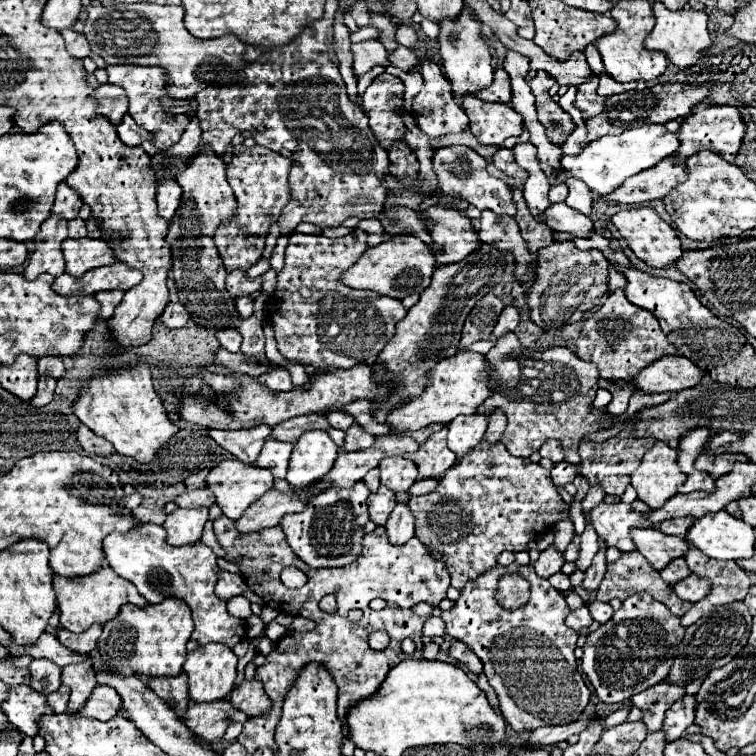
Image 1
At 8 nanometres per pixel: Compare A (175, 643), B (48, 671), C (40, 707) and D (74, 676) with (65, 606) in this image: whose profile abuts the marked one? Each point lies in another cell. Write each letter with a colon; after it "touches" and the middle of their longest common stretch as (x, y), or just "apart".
A: touches (120, 609)
B: apart
C: apart
D: apart

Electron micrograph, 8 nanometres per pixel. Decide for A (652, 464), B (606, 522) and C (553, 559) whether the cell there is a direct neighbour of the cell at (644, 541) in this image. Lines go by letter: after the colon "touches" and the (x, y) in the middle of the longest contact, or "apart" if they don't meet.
A: apart
B: touches (639, 527)
C: apart

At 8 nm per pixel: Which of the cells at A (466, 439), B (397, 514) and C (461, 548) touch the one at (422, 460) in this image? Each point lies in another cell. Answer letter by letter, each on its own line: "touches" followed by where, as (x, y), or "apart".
A: touches (448, 445)
B: apart
C: touches (448, 468)

